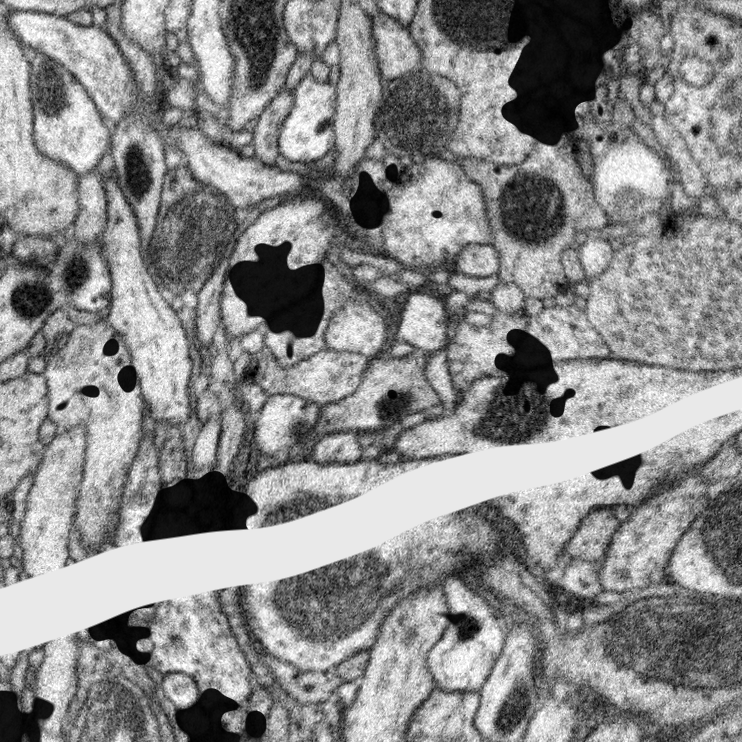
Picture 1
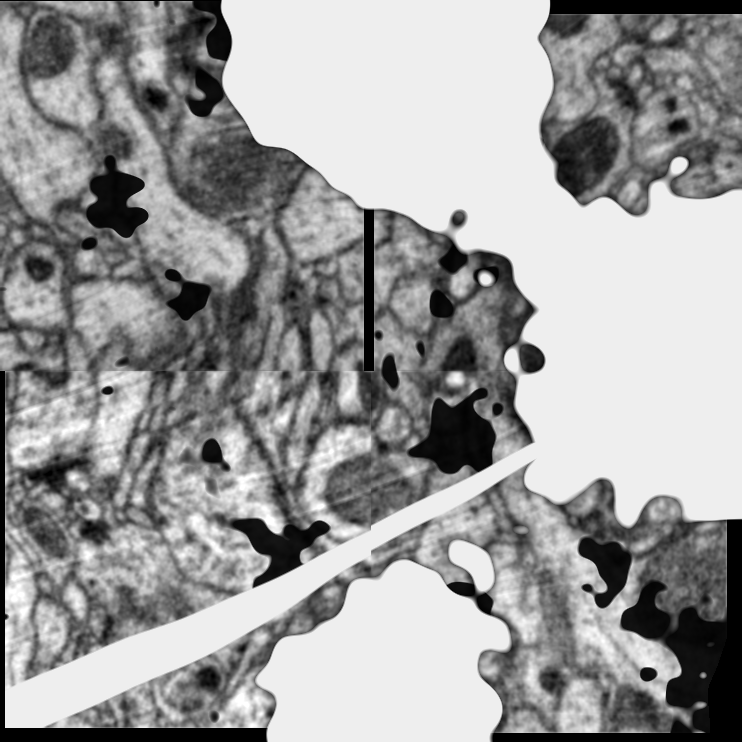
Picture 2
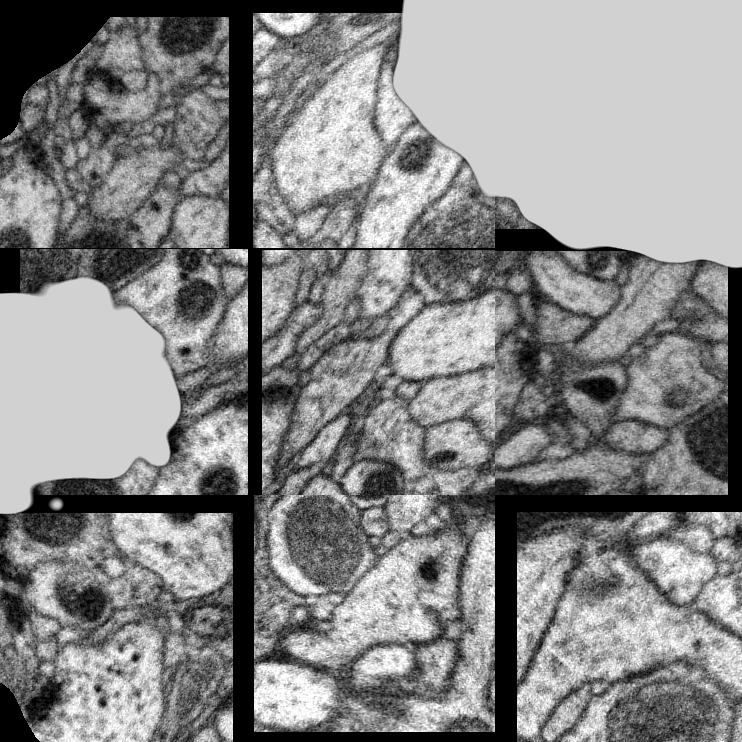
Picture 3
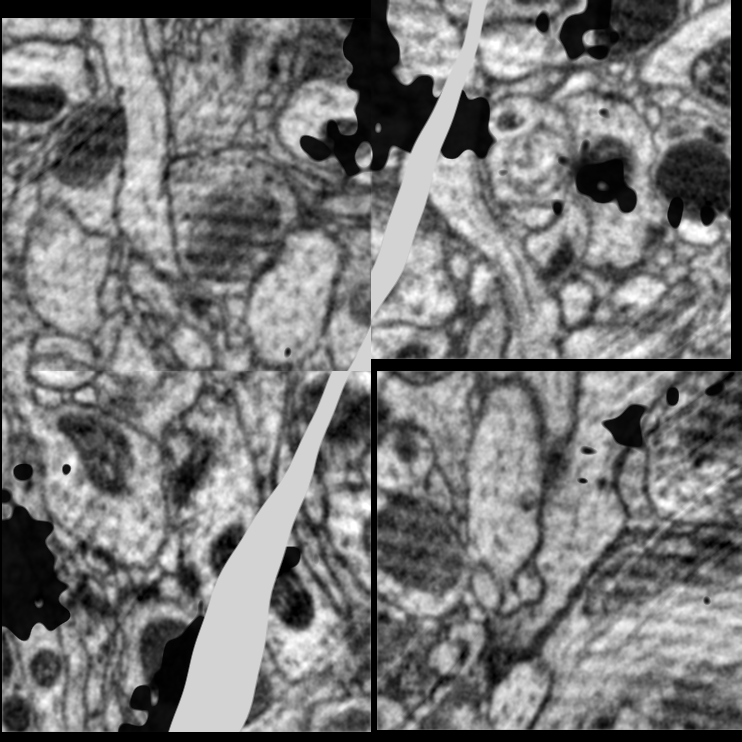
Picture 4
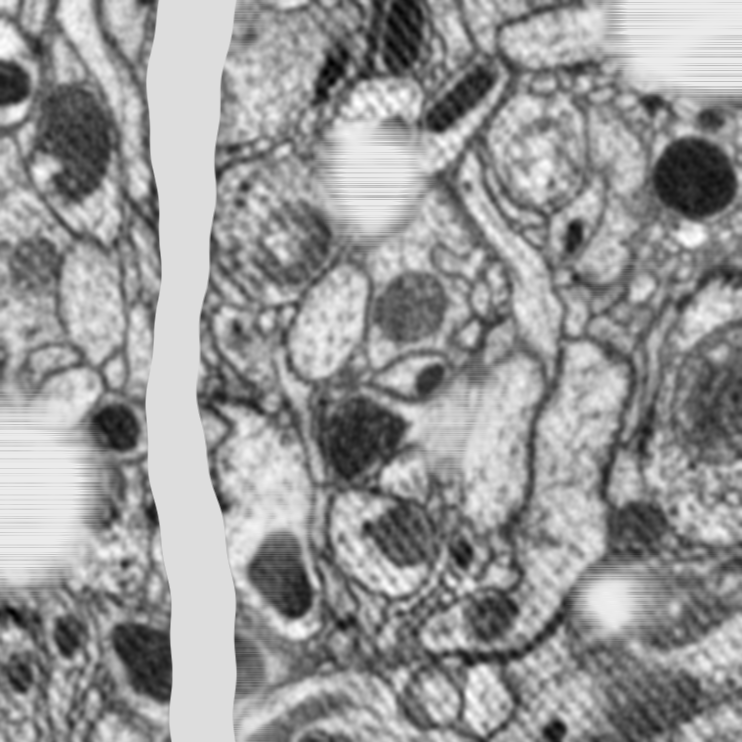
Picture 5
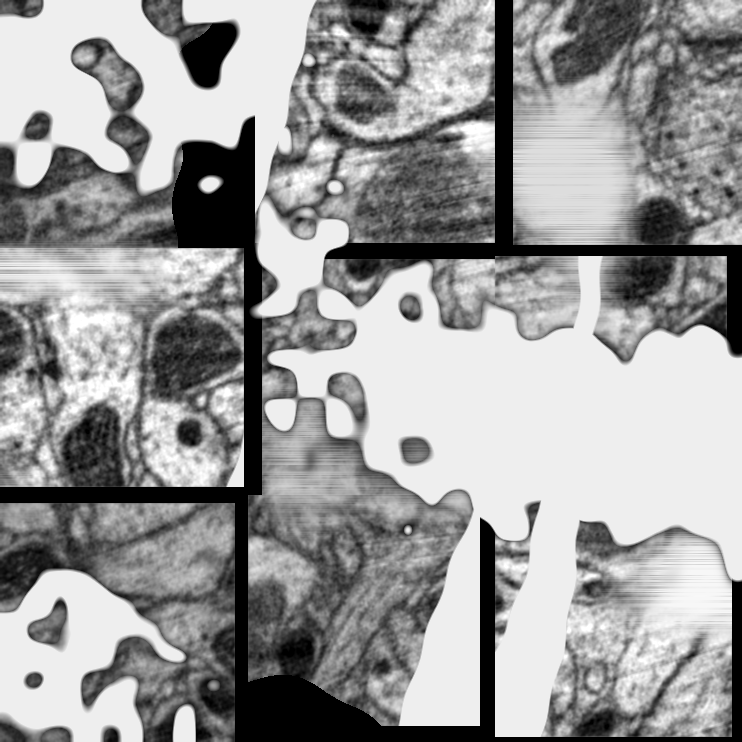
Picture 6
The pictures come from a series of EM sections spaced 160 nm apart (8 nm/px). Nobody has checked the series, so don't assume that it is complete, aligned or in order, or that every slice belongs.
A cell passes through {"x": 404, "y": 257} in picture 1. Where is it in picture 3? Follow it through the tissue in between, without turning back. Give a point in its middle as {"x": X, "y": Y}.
{"x": 672, "y": 380}

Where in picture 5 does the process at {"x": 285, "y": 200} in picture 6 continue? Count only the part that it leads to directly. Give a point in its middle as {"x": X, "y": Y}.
{"x": 488, "y": 701}

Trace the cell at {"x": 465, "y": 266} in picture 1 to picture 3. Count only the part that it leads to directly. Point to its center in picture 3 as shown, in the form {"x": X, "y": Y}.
{"x": 636, "y": 438}

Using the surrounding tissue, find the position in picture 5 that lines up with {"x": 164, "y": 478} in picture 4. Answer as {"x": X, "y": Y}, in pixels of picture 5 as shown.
{"x": 145, "y": 504}

